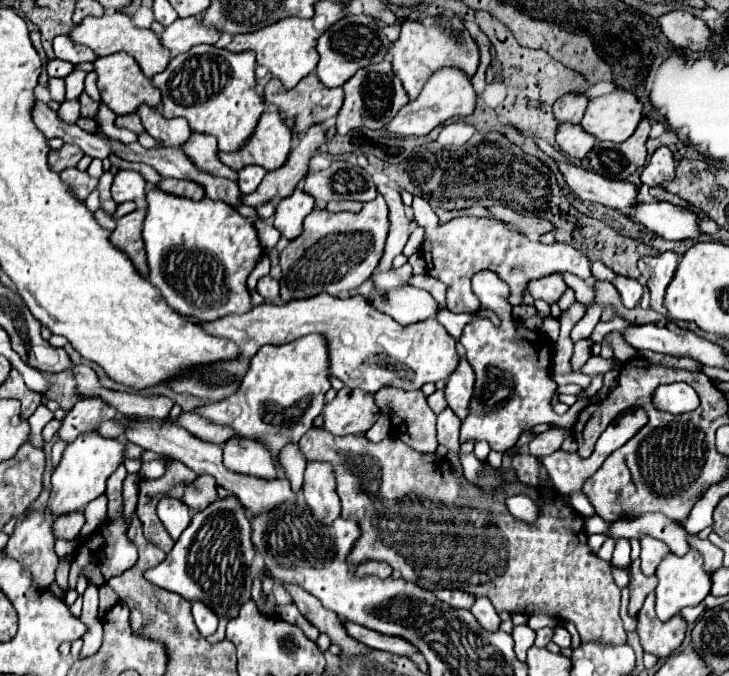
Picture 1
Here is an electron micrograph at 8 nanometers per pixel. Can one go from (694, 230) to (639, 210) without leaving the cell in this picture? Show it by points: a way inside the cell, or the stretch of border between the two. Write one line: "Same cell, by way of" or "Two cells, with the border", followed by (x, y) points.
Same cell, by way of (667, 224)

